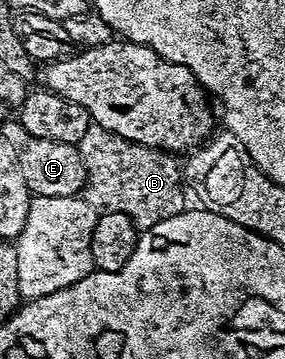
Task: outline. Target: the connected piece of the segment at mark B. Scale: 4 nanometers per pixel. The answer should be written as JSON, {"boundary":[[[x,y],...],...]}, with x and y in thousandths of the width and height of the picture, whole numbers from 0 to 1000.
{"boundary":[[[319,343],[309,373],[267,409],[302,462],[295,554],[347,593],[449,596],[449,607],[463,607],[488,638],[523,641],[533,630],[547,630],[547,618],[653,588],[660,560],[653,560],[653,535],[639,526],[646,479],[632,457],[611,448],[621,443],[600,426],[481,401],[449,384],[421,384],[421,373],[393,362],[365,362],[365,351],[333,343]]]}

